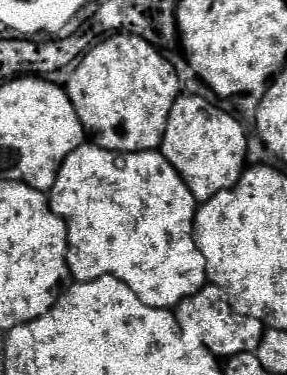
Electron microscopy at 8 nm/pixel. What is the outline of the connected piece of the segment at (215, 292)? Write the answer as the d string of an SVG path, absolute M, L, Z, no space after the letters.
M205 283L203 289L199 289L199 293L193 293L191 297L183 297L183 301L175 305L173 313L177 323L183 329L191 331L191 325L193 325L195 333L201 335L205 347L211 349L215 355L227 357L239 351L253 351L259 345L259 339L263 335L263 323L255 321L253 317L243 317L235 313L227 303L227 293L223 293L219 285L211 285L211 283Z

